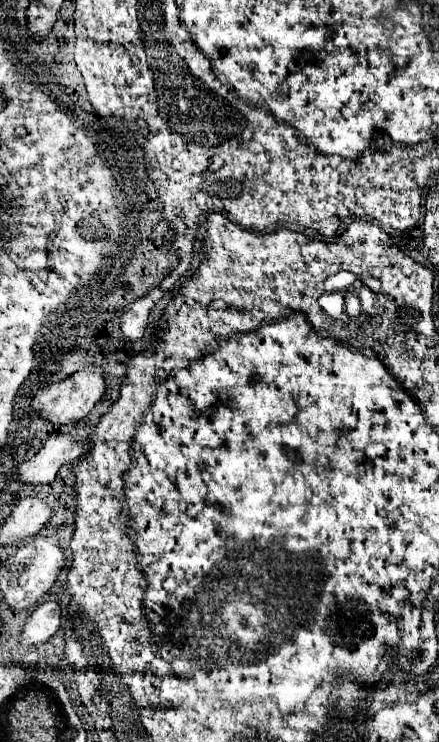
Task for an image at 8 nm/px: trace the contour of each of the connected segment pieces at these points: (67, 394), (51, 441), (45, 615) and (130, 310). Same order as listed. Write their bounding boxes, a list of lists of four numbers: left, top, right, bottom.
[[32,366,106,424],[18,432,86,484],[20,600,62,646],[122,288,158,340]]

